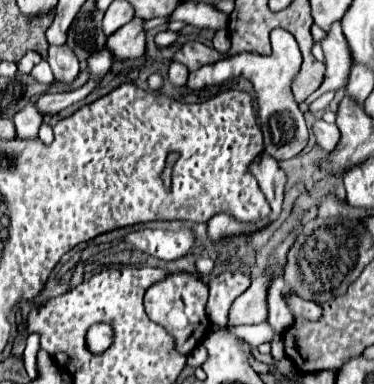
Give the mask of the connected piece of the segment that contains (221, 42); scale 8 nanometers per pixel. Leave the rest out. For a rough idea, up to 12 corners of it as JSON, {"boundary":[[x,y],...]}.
{"boundary":[[226,30],[214,36],[214,48],[220,54],[230,50],[230,38]]}

